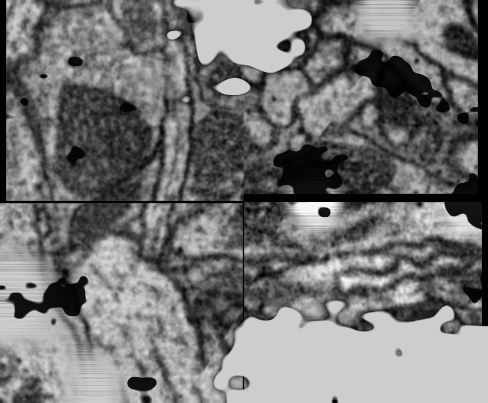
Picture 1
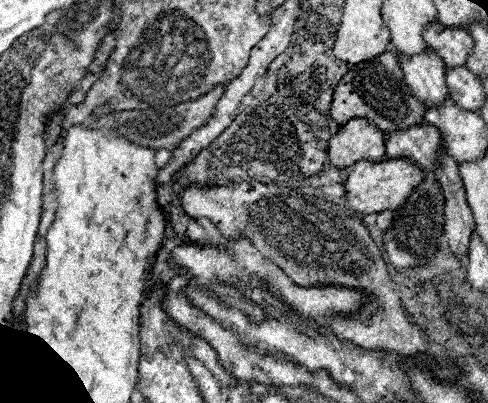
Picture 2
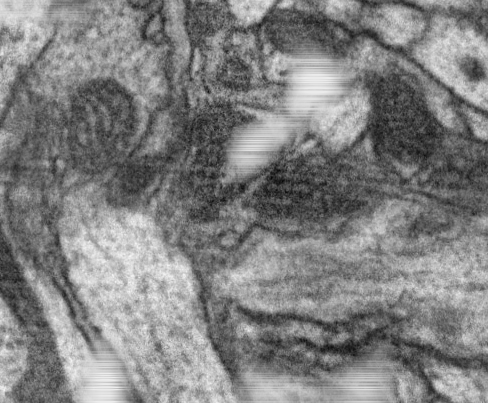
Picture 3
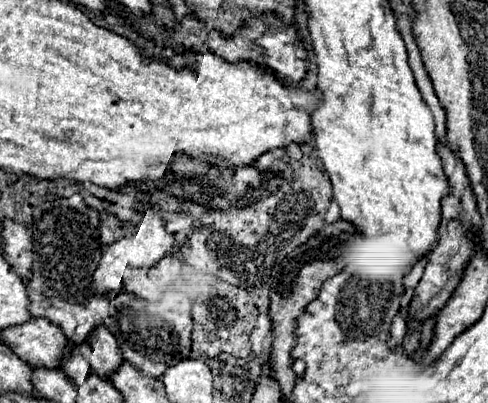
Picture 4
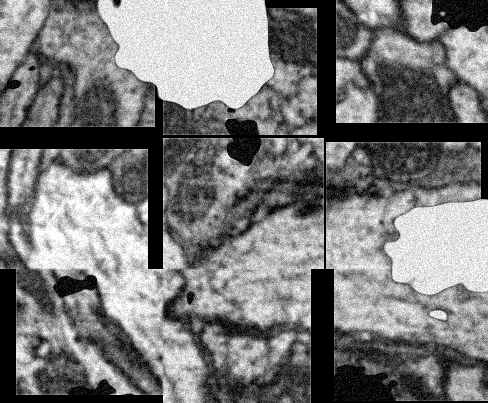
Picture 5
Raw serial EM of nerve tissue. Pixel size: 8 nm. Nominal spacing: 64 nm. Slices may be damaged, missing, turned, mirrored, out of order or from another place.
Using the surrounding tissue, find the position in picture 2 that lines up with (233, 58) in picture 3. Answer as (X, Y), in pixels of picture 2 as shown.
(315, 77)

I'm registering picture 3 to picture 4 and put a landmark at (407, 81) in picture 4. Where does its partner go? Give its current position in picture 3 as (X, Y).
(119, 346)

